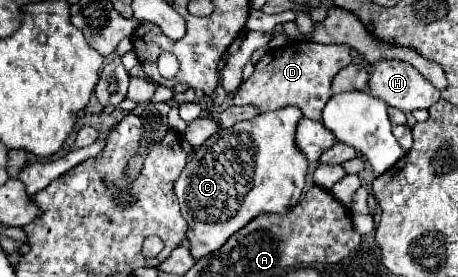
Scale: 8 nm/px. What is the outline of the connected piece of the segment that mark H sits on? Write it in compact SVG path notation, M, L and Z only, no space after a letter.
M379 61L371 67L371 79L369 79L369 93L375 97L381 97L387 105L401 109L403 113L411 113L415 109L429 109L433 103L437 103L441 97L441 91L429 83L413 65L405 61Z

